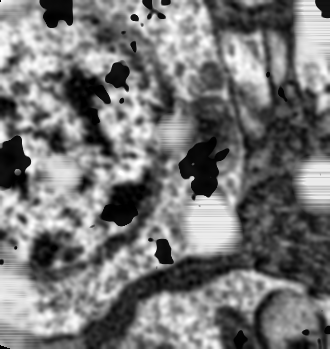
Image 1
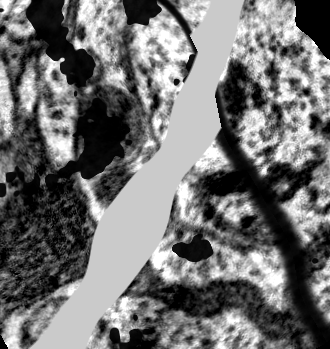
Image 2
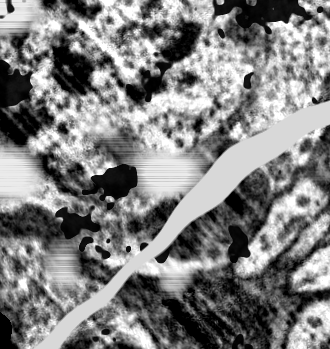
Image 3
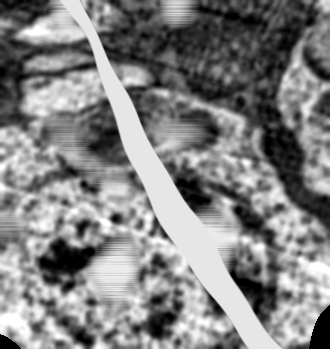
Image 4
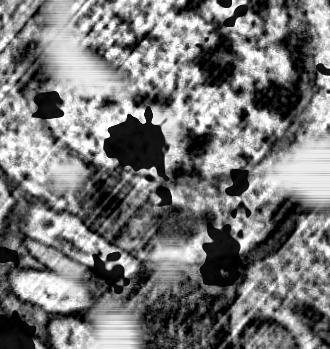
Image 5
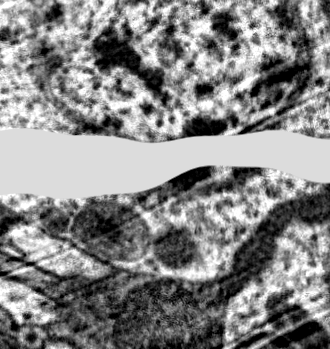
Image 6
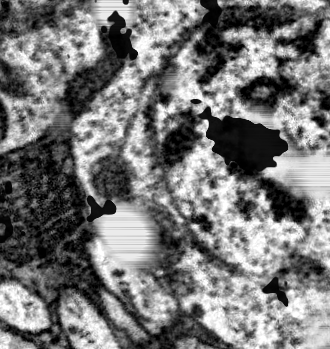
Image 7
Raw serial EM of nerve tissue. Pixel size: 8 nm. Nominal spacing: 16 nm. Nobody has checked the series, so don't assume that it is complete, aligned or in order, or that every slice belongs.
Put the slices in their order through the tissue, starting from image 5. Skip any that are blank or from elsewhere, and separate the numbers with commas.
5, 3, 2, 7, 4, 6, 1

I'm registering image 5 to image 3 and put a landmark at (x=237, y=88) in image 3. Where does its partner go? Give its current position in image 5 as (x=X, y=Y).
(x=65, y=125)

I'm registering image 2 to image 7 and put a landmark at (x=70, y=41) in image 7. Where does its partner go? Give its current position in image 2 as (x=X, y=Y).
(x=227, y=340)

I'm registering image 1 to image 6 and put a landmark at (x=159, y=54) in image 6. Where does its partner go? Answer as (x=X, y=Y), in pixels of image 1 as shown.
(x=68, y=132)

